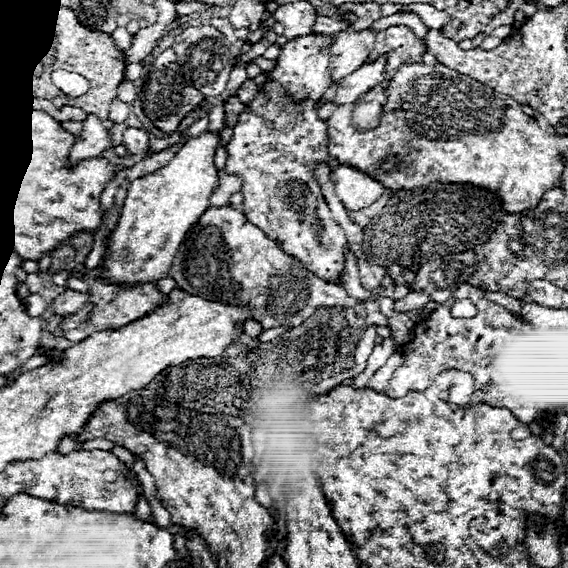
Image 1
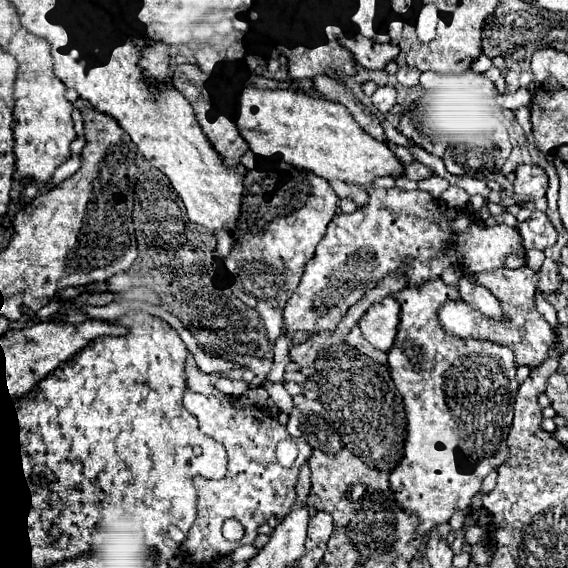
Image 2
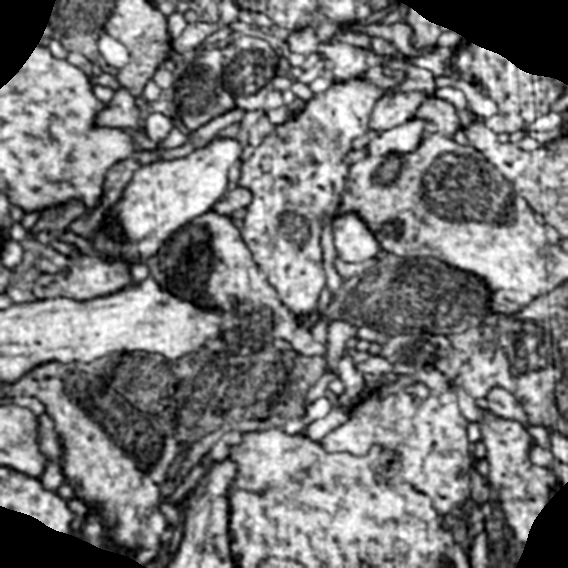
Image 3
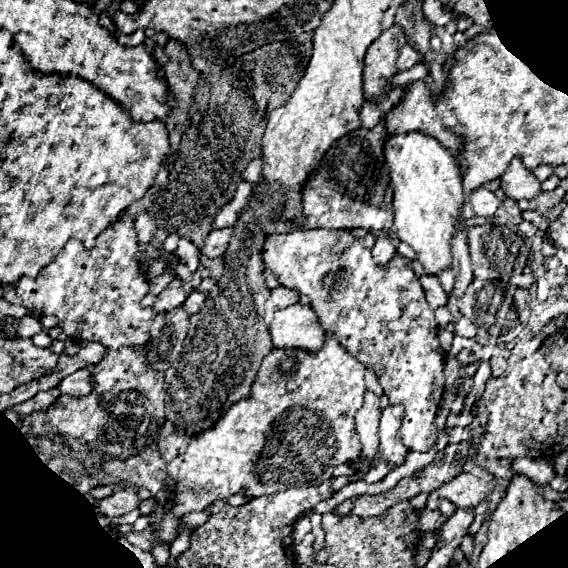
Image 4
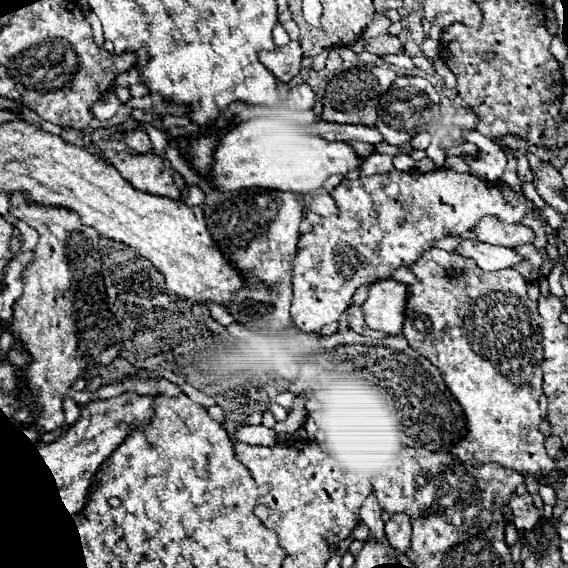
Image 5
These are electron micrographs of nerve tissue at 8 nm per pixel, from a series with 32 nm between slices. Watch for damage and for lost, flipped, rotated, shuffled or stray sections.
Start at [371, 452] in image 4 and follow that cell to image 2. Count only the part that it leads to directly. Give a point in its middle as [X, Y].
[479, 296]

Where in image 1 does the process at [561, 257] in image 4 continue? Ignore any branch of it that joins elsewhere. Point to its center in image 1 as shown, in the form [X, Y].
[123, 38]

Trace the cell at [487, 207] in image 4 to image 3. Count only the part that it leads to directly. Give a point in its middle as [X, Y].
[158, 127]

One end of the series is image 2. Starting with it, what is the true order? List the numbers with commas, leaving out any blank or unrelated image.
2, 1, 3, 5, 4

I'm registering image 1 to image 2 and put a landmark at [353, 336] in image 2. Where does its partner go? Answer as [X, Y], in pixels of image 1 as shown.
[362, 219]

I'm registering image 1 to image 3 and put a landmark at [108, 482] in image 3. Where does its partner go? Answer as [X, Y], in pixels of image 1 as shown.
[198, 494]

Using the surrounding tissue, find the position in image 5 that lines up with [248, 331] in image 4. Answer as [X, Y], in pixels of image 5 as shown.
[380, 355]

